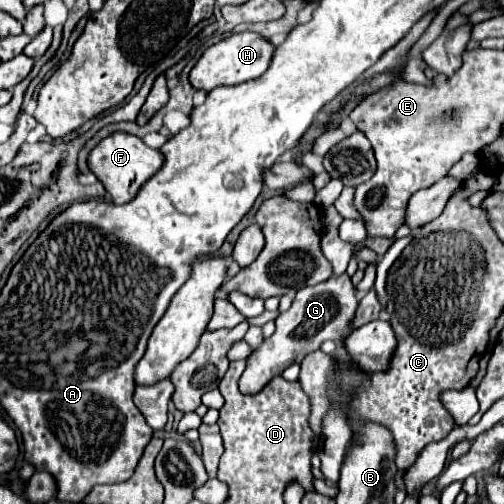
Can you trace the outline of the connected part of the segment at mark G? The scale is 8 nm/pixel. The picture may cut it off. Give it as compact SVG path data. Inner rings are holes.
M348 275L330 277L324 283L298 291L292 307L276 319L276 331L272 333L272 337L264 339L264 343L250 353L246 369L240 377L240 391L244 395L256 395L268 385L272 377L280 375L288 365L296 363L296 359L300 363L308 353L318 351L322 341L340 341L344 335L350 333L350 319L354 317L356 307L358 299Z

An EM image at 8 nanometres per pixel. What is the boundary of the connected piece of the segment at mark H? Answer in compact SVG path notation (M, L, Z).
M236 33L230 35L226 39L222 39L220 43L208 47L204 51L204 55L200 57L200 61L194 65L194 69L190 71L190 85L194 89L202 89L202 91L212 91L214 87L220 85L238 85L244 81L252 81L256 77L260 77L274 55L274 47L270 41L262 39L258 33Z

